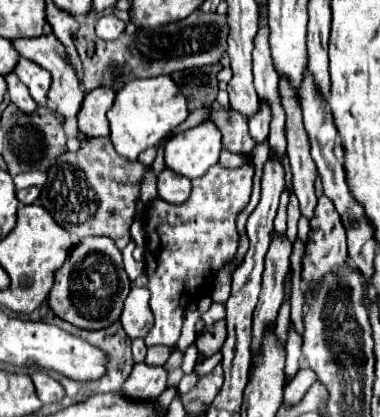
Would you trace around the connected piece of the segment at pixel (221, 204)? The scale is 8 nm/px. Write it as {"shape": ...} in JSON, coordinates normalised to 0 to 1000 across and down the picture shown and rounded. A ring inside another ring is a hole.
{"shape":[[[650,379],[645,403],[582,403],[576,393],[550,403],[539,422],[508,432],[508,456],[487,489],[461,494],[413,475],[387,494],[382,633],[397,743],[408,753],[408,782],[382,811],[387,830],[429,825],[455,835],[466,825],[492,729],[513,719],[534,691],[545,695],[561,681],[566,657],[624,604],[629,561],[618,552],[618,523],[650,494],[661,456],[666,393],[661,379]]]}

